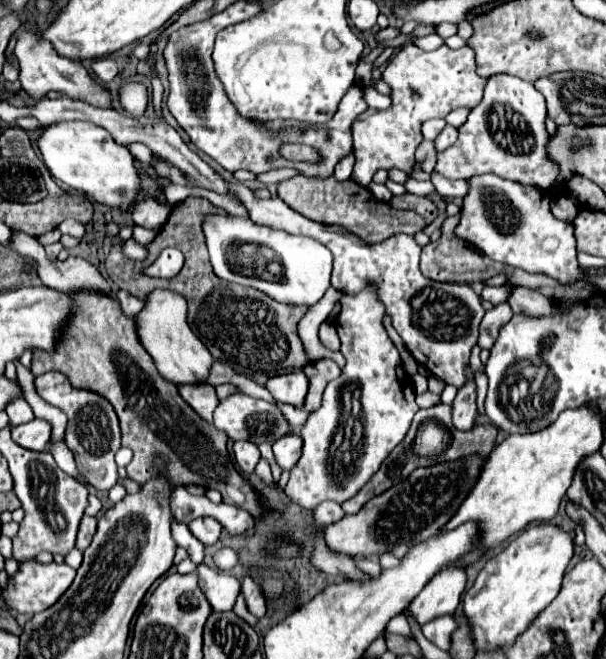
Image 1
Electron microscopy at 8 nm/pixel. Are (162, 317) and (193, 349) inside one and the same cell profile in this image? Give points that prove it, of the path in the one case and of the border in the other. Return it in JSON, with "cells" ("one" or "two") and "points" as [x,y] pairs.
{"cells":"one","points":[[183,329]]}

